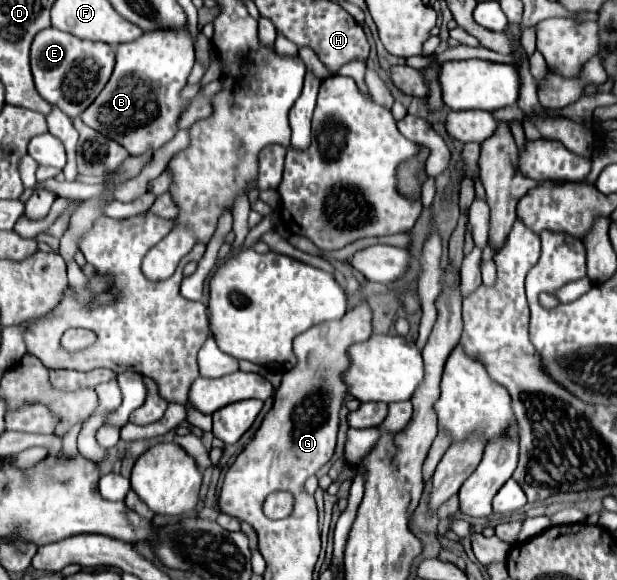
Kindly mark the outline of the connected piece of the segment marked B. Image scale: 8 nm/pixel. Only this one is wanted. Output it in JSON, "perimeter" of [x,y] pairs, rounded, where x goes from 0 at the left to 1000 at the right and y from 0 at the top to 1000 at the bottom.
{"perimeter":[[[305,41],[295,48],[272,48],[272,52],[246,52],[233,55],[224,69],[191,76],[188,79],[188,117],[182,124],[182,134],[175,138],[172,152],[159,162],[159,169],[130,197],[133,210],[156,228],[169,231],[172,238],[188,241],[198,248],[214,269],[224,269],[237,259],[256,259],[285,231],[285,214],[292,203],[295,186],[305,179],[292,172],[292,155],[301,148],[301,138],[308,131],[316,109],[316,86],[308,62]]]}

